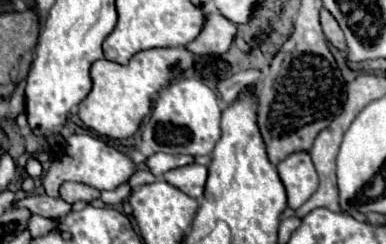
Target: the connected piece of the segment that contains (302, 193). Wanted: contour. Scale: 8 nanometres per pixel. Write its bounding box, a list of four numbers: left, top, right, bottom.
[278,153,318,209]

